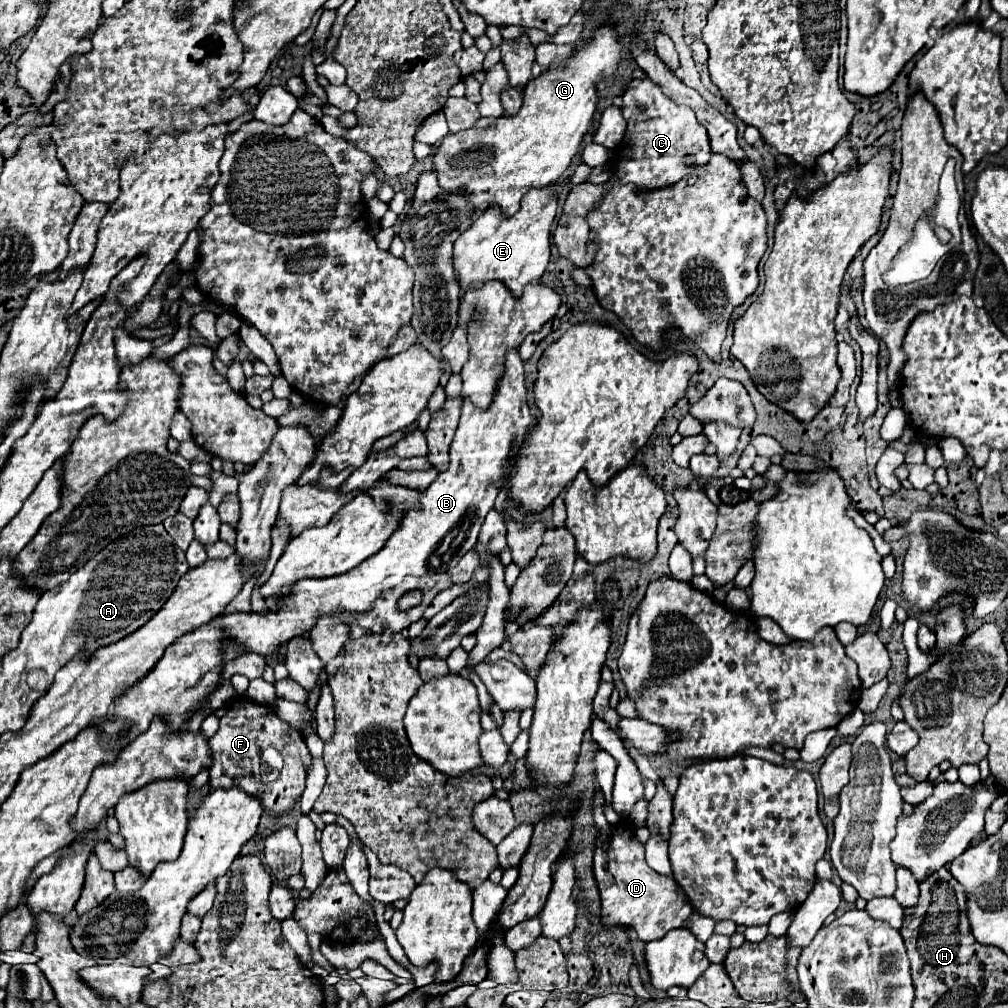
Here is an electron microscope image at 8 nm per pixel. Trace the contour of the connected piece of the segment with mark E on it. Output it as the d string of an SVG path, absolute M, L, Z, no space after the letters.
M546 186L546 188L532 188L530 192L524 194L522 198L522 206L520 210L510 216L510 218L502 218L502 214L494 208L488 208L486 212L482 212L474 224L460 234L460 238L454 242L454 270L456 270L456 280L460 284L460 290L466 292L470 288L480 288L484 282L488 280L498 280L502 282L508 290L512 290L514 298L522 296L522 290L526 284L538 282L548 266L550 260L550 230L552 230L552 222L556 216L556 196L554 196L554 188Z

